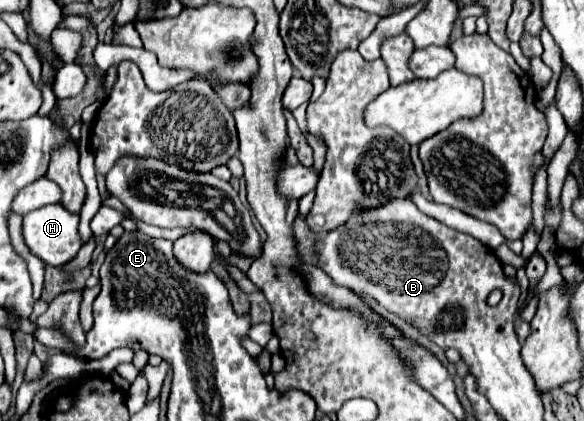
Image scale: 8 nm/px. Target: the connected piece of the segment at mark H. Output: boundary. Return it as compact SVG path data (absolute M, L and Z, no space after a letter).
M50 204L38 210L32 210L24 216L24 240L28 244L28 248L46 264L50 266L64 266L70 260L74 260L74 256L78 254L78 250L82 248L82 240L78 234L78 222L80 216L66 210L62 204Z

